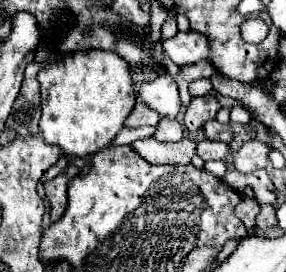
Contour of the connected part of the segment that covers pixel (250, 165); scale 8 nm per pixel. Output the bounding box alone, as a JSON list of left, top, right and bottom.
[234,139,270,173]

